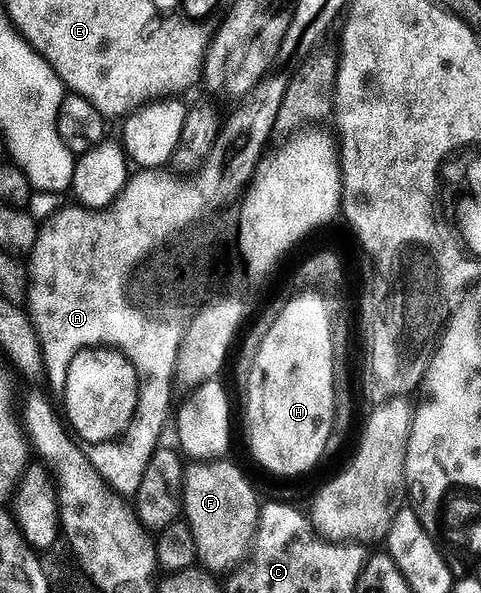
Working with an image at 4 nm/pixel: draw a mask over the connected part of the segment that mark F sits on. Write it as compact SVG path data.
M221 459L196 463L184 474L182 517L192 533L195 560L212 575L231 574L248 560L262 508L261 502L256 502L256 493L247 475L230 462Z

